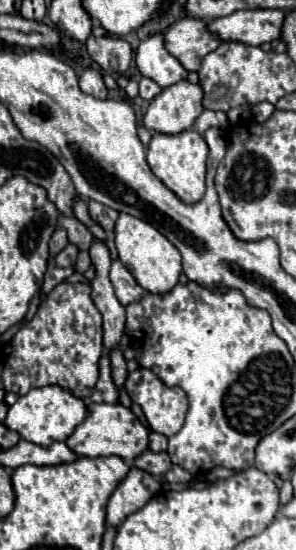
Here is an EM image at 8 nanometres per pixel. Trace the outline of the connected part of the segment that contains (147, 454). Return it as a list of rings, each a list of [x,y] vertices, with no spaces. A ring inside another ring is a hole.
[[[145,450],[139,458],[135,458],[135,466],[149,472],[149,474],[153,474],[153,476],[163,476],[171,468],[171,460],[169,460],[169,456],[165,452]]]

